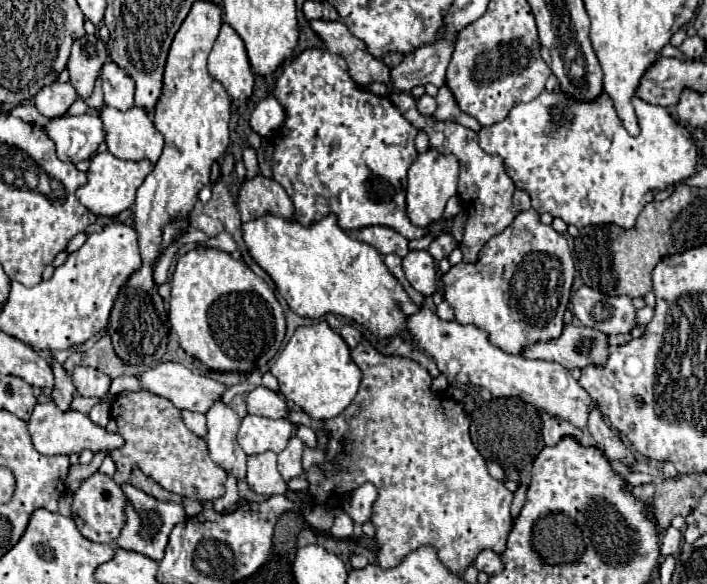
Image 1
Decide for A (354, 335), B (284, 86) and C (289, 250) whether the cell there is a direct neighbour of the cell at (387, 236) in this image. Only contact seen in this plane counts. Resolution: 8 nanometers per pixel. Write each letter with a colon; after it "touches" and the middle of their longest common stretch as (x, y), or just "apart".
A: apart
B: touches (384, 225)
C: touches (368, 245)

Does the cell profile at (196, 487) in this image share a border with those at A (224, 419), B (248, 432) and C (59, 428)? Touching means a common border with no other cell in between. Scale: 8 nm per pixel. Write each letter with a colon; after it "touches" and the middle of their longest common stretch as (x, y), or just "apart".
A: touches (212, 458)
B: apart
C: touches (121, 445)

